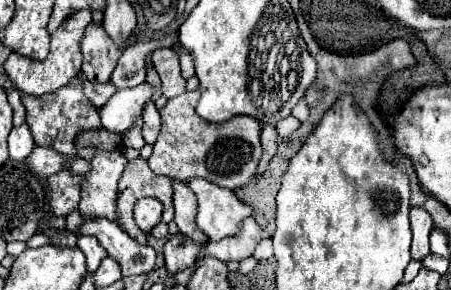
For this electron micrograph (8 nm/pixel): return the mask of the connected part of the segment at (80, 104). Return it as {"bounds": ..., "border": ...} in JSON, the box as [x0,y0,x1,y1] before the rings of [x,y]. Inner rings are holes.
{"bounds":[21,78,101,156],"border":[[[81,78],[71,80],[71,84],[59,88],[59,92],[51,92],[51,96],[23,96],[21,100],[23,100],[23,106],[27,108],[27,124],[33,132],[35,144],[53,148],[67,156],[77,154],[73,142],[79,136],[79,132],[95,130],[101,126],[99,110],[85,98],[81,88]]]}

